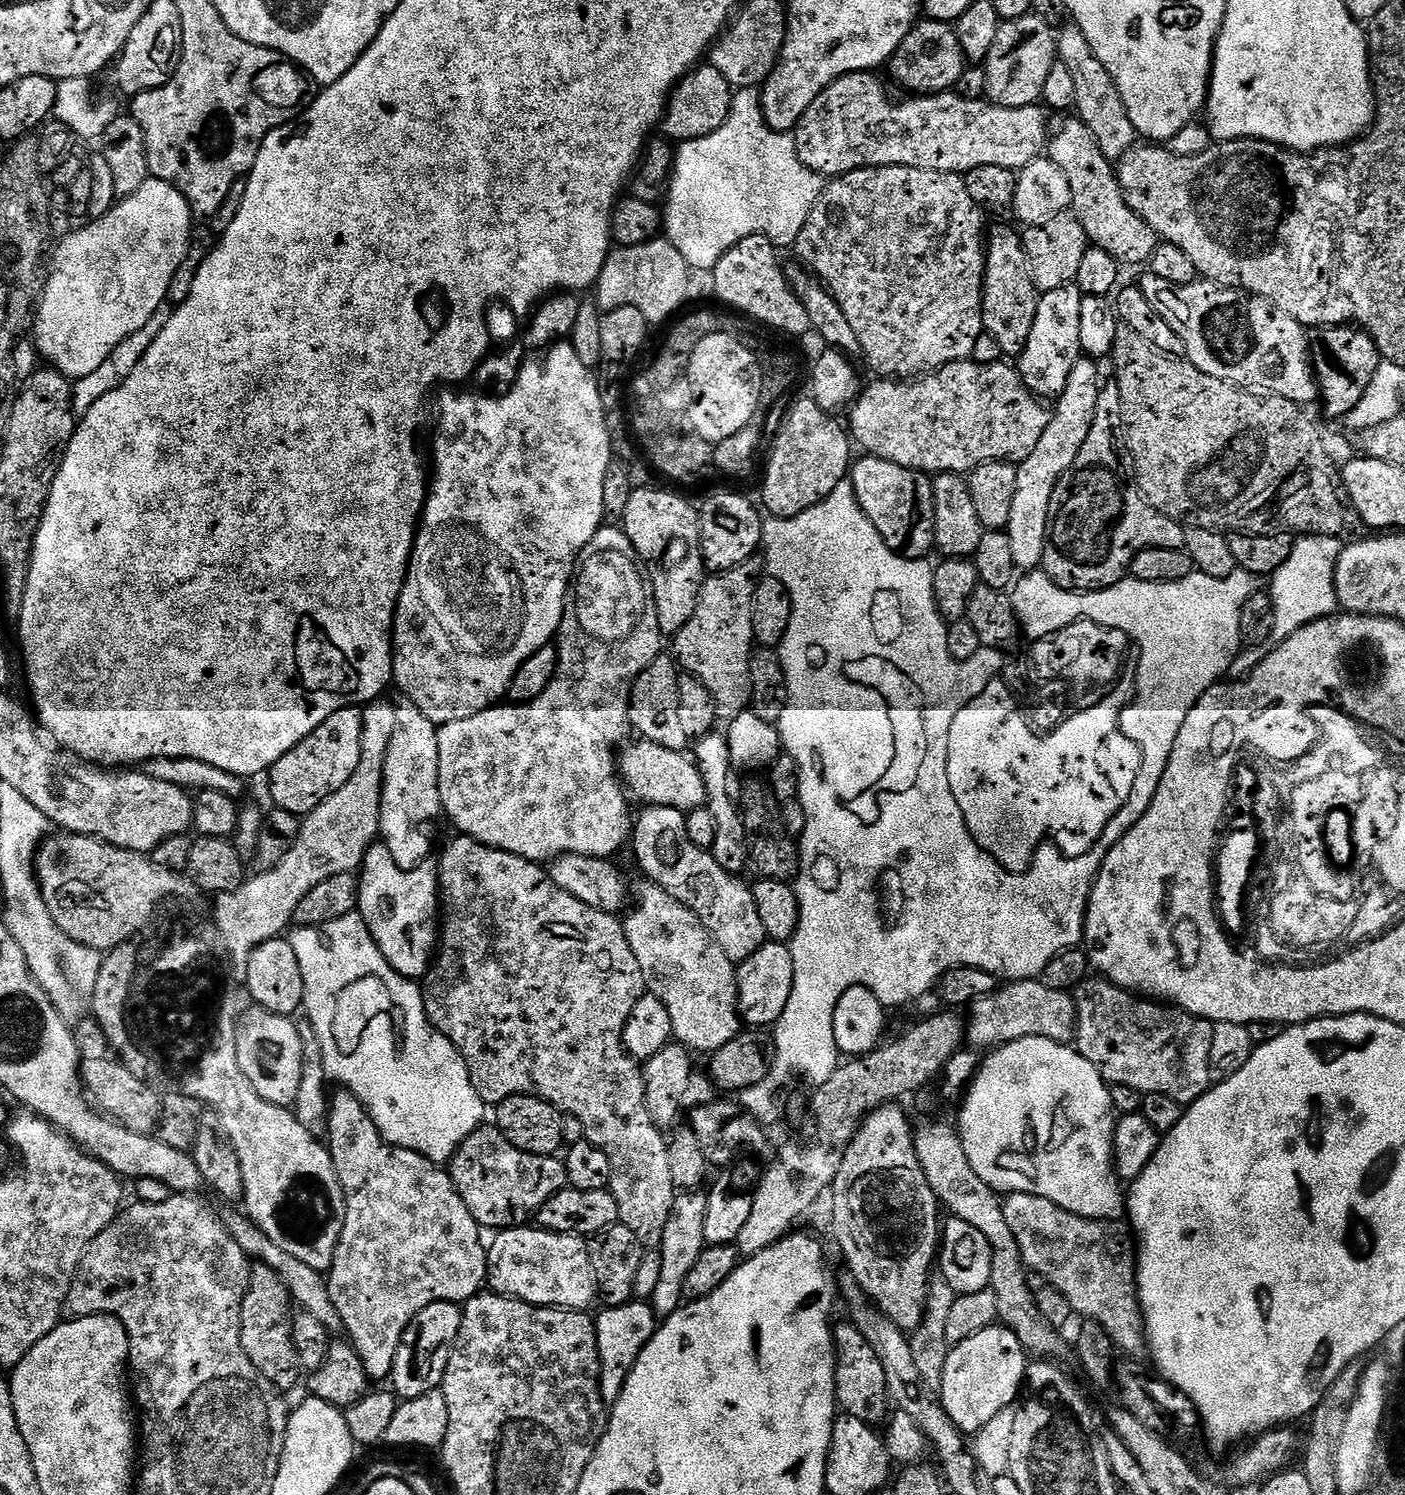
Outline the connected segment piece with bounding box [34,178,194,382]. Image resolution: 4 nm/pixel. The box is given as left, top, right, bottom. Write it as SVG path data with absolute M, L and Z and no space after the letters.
M150 178L142 190L134 190L134 194L113 204L102 219L88 222L85 228L70 233L57 248L55 245L46 268L44 293L36 309L34 347L39 359L73 382L109 363L112 351L136 333L154 315L154 310L168 300L170 282L192 243L193 227L192 207L186 198L174 186Z

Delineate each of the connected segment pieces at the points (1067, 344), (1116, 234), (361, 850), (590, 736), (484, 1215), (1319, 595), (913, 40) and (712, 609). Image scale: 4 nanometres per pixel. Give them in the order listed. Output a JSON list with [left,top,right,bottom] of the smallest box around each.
[[1018,282,1084,398],[1046,118,1158,265],[214,702,398,973],[438,543,662,862],[450,1126,568,1230],[1270,536,1342,645],[886,19,966,96],[674,558,765,722]]

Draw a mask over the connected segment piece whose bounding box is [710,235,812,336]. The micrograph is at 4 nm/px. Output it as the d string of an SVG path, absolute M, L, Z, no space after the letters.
M740 236L738 246L731 248L710 273L712 284L716 287L716 296L724 304L729 304L732 308L737 308L740 312L745 312L748 316L753 316L756 320L761 320L764 324L769 324L772 328L777 328L780 332L785 332L788 336L804 336L812 332L812 323L806 310L802 307L802 302L798 302L796 295L790 290L790 286L784 277L782 260L779 260L777 249L764 236Z

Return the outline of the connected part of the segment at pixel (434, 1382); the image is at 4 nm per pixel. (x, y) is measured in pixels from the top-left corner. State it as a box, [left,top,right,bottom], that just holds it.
[390,1300,463,1401]

